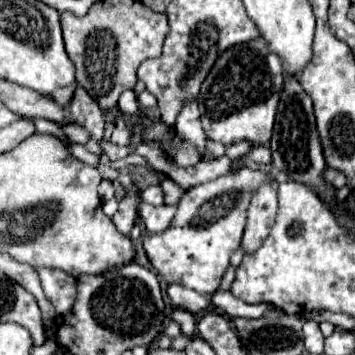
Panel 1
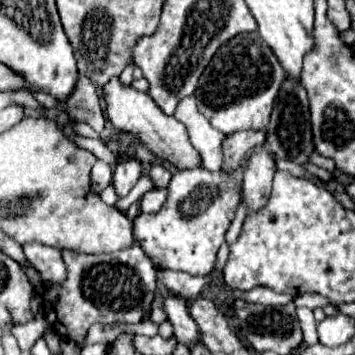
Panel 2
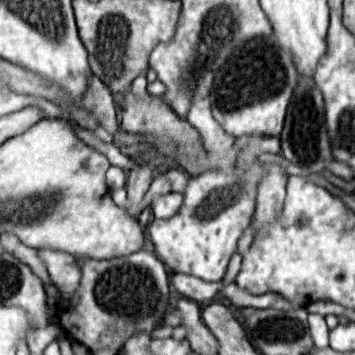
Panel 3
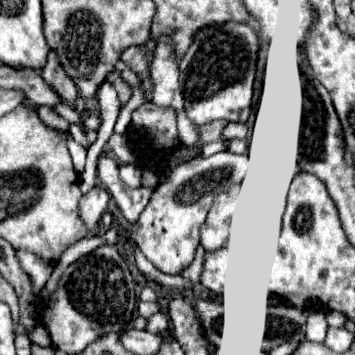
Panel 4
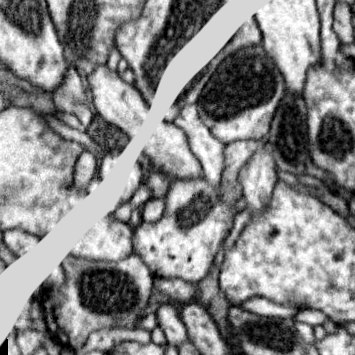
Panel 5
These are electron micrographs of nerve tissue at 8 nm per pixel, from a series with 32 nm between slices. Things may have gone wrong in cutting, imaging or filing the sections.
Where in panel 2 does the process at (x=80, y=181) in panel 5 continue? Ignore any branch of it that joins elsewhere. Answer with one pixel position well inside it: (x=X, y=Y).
(x=102, y=173)

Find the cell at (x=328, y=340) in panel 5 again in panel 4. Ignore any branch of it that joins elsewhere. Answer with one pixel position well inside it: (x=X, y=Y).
(x=338, y=340)

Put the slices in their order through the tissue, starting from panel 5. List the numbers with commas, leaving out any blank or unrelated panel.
5, 2, 3, 1, 4

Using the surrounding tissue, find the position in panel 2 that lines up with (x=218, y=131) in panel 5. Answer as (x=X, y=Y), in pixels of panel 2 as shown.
(x=217, y=122)

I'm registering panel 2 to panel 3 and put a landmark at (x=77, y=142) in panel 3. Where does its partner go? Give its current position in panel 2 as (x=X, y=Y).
(x=63, y=138)

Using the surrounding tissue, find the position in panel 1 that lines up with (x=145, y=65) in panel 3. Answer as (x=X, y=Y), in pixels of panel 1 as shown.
(x=133, y=78)

